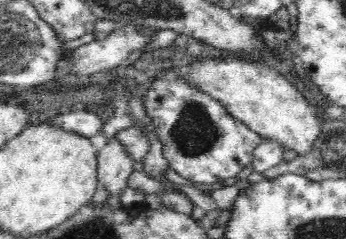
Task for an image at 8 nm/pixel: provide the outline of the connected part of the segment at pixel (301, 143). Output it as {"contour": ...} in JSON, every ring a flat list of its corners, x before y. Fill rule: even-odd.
{"contour":[[237,57,208,58,190,65,183,75,192,87,205,91,221,103,229,114,251,132,259,134,263,140,275,140,284,149,291,149,297,155,311,152,313,143,321,134,324,120,317,117,316,109,309,105,307,97,265,63,251,63]]}

